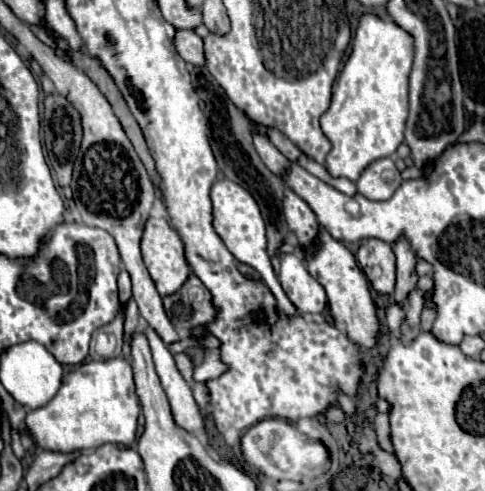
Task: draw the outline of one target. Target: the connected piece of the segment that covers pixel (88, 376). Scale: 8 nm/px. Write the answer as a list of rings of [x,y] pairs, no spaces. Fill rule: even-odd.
[[[121,356],[103,362],[91,360],[63,376],[57,396],[47,406],[27,412],[25,430],[39,448],[51,452],[93,450],[107,442],[131,446],[135,442],[139,412],[141,406],[129,362]]]

